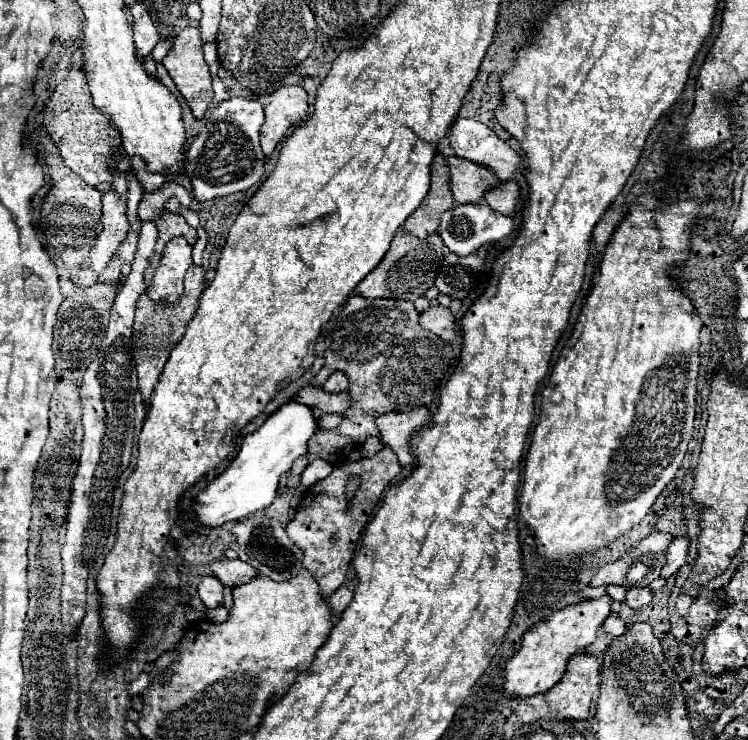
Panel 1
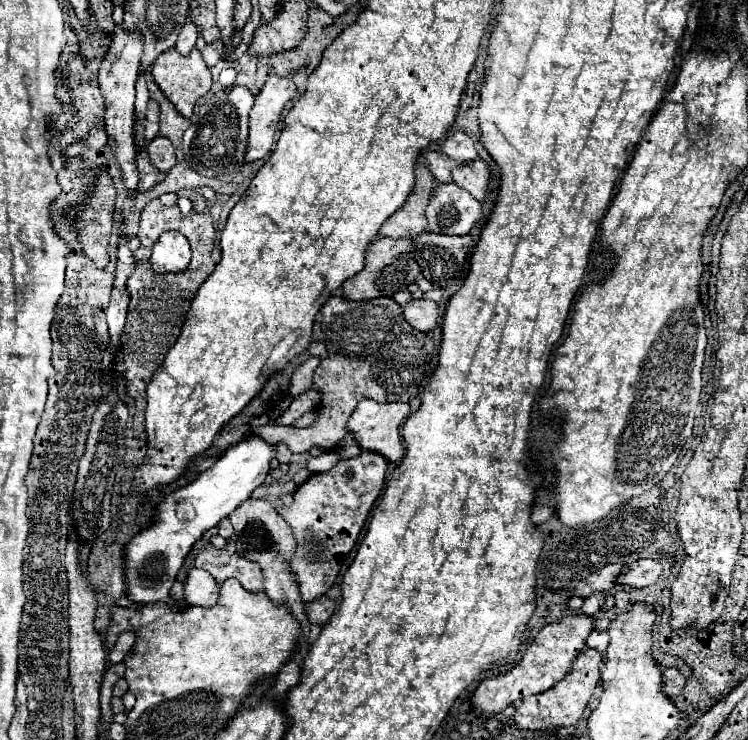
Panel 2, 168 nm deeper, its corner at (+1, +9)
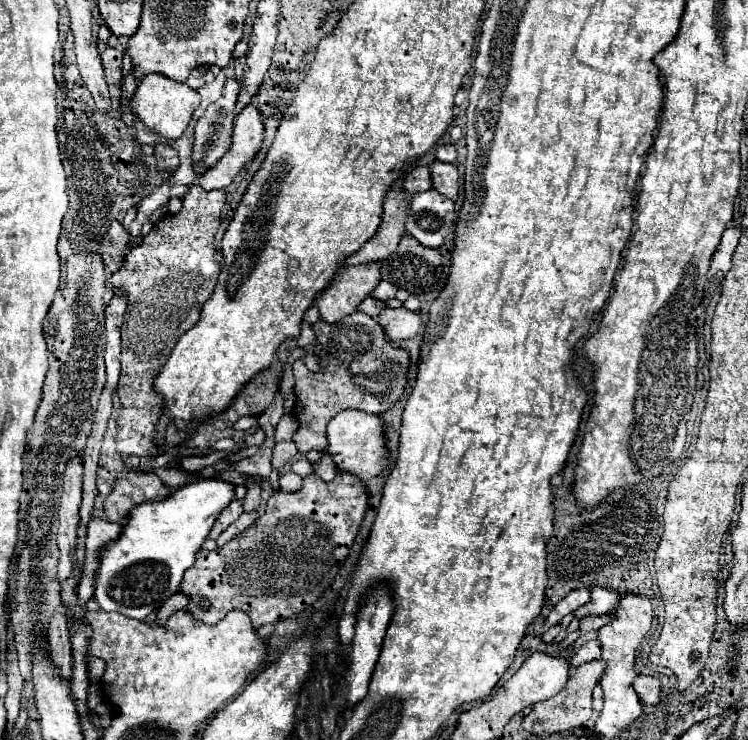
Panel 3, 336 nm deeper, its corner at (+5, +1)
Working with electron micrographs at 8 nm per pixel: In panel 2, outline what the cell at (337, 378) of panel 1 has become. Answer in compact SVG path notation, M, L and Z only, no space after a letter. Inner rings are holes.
M307 390L301 396L297 396L291 406L281 414L281 418L277 420L277 424L293 424L299 416L303 416L309 410L317 408L317 402L321 400L321 394L317 390Z

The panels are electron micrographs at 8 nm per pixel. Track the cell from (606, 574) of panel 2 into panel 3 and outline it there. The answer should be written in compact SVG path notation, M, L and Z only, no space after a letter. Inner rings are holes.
M581 588L581 590L573 590L573 592L569 592L553 610L551 610L551 614L549 614L549 618L545 620L545 626L543 626L543 630L549 630L551 626L555 626L555 624L559 624L567 614L571 614L571 612L575 612L579 606L583 606L583 604L587 604L589 602L589 590L587 588Z

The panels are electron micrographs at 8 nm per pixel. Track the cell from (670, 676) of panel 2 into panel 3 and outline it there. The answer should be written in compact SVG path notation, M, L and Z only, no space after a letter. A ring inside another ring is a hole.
M637 676L633 680L633 688L635 688L641 702L645 702L645 704L657 704L659 702L659 690L661 690L659 678Z

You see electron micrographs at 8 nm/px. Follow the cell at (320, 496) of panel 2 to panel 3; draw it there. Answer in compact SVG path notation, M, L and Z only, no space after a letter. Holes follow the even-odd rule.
M339 472L331 482L323 482L317 474L309 474L309 476L305 476L303 488L301 488L299 492L293 492L293 494L287 494L287 492L273 492L271 498L269 498L269 502L267 502L267 506L265 506L265 514L263 514L253 526L245 528L245 530L239 532L233 540L229 540L229 542L227 542L225 546L221 546L221 548L215 548L213 552L203 550L203 548L197 552L195 564L185 572L183 582L181 582L181 586L179 586L179 592L189 598L189 604L187 604L189 614L193 614L193 618L197 618L197 622L203 622L203 624L217 624L221 618L225 618L225 614L227 614L229 610L235 610L235 608L237 608L237 610L243 610L245 614L249 614L249 618L253 620L253 626L255 626L255 628L261 628L261 626L265 626L265 624L275 624L275 622L279 622L279 620L293 618L293 616L301 614L305 608L309 608L309 606L331 586L331 582L333 582L333 578L335 578L335 574L337 574L341 562L345 560L345 556L347 556L347 552L349 552L349 548L351 548L351 544L353 544L353 540L355 540L355 534L357 534L359 526L361 526L361 520L363 520L363 516L365 516L365 510L367 510L367 492L365 492L365 486L363 486L363 482L361 482L359 478L355 478L353 474L347 474L347 472ZM203 598L207 598L207 600L211 602L211 610L207 610L207 612L199 608L199 602L201 602Z

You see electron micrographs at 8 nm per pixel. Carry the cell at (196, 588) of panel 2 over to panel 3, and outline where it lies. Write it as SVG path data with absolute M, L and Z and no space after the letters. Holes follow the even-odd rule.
M173 594L173 596L171 596L171 598L169 598L161 608L159 608L155 624L165 624L167 618L169 618L173 612L183 610L185 606L187 606L187 596L185 596L185 594Z

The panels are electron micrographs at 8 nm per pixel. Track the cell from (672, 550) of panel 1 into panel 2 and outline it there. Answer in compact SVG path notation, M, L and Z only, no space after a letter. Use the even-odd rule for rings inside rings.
M637 560L633 564L629 564L629 572L621 576L621 584L629 584L635 588L643 588L643 586L651 586L661 578L663 572L663 564L659 560Z

